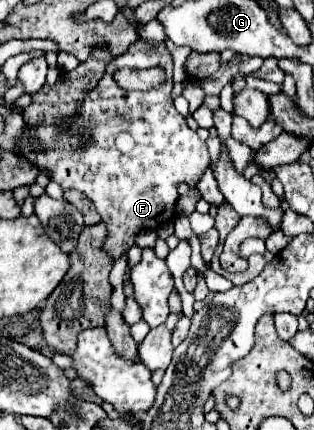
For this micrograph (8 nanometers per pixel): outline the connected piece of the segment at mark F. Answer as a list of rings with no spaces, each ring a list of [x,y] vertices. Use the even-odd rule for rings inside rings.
[[[137,41],[107,67],[99,85],[85,97],[79,119],[25,127],[21,141],[17,141],[17,149],[27,161],[47,169],[63,189],[77,189],[93,201],[109,229],[105,249],[113,259],[119,259],[123,251],[133,245],[133,237],[139,231],[157,229],[161,223],[171,221],[179,199],[177,187],[181,183],[195,185],[209,167],[207,145],[187,127],[185,117],[173,107],[171,77],[173,61],[165,45],[161,43],[157,51],[149,53],[145,51],[145,45]],[[123,67],[159,67],[167,77],[161,87],[149,91],[125,91],[113,79],[113,73]]]

